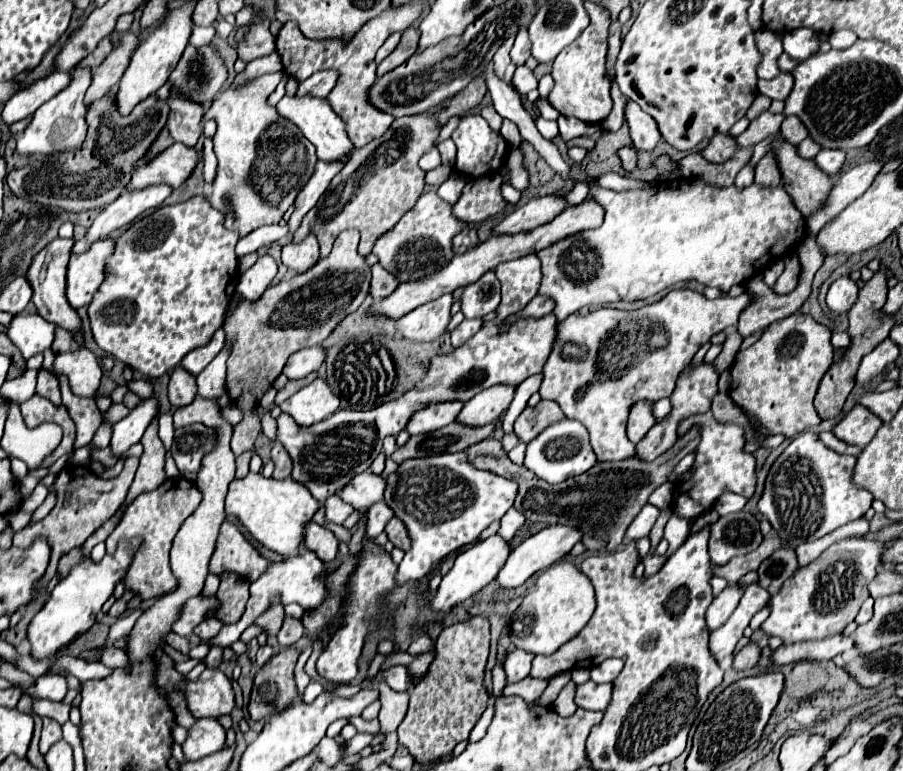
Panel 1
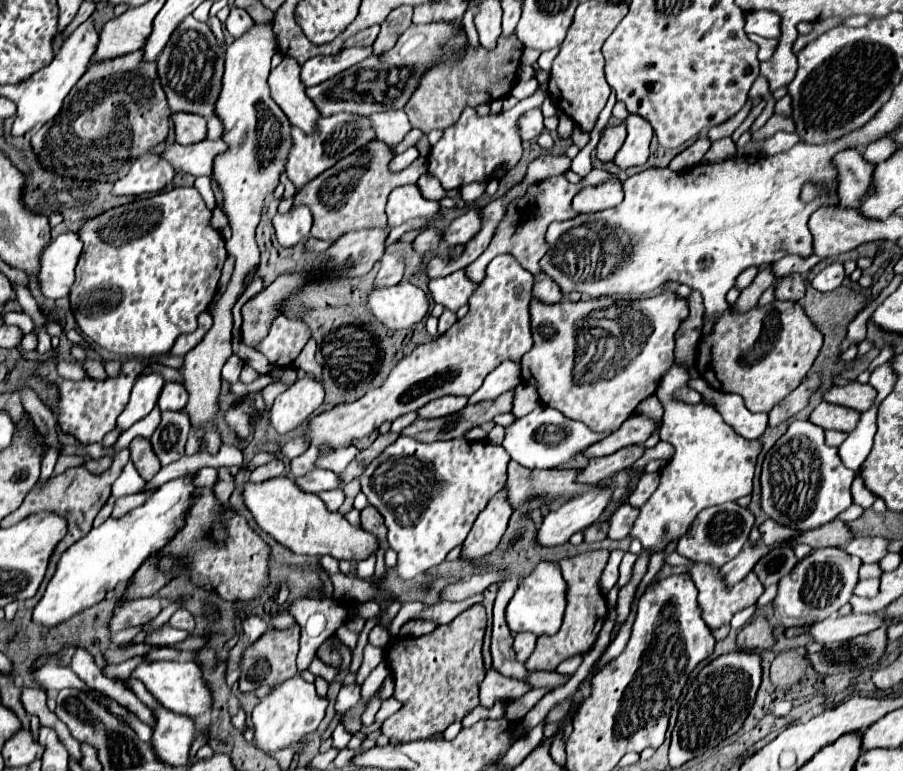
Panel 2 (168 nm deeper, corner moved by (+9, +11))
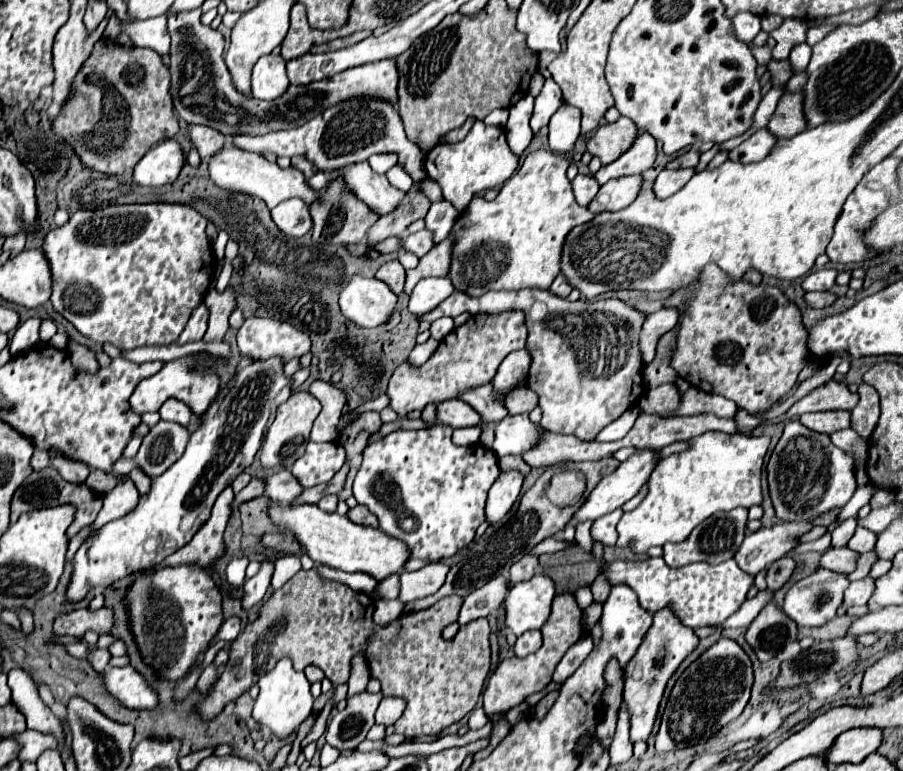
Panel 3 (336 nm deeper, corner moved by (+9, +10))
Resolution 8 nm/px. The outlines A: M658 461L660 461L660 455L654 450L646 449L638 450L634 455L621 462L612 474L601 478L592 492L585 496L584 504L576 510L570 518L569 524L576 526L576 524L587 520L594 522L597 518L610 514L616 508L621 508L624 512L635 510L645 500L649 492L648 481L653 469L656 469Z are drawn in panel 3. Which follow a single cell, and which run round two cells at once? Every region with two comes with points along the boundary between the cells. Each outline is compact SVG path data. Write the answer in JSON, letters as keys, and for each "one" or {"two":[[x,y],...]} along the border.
{"A":{"two":[[647,483],[633,495],[620,507]]}}

